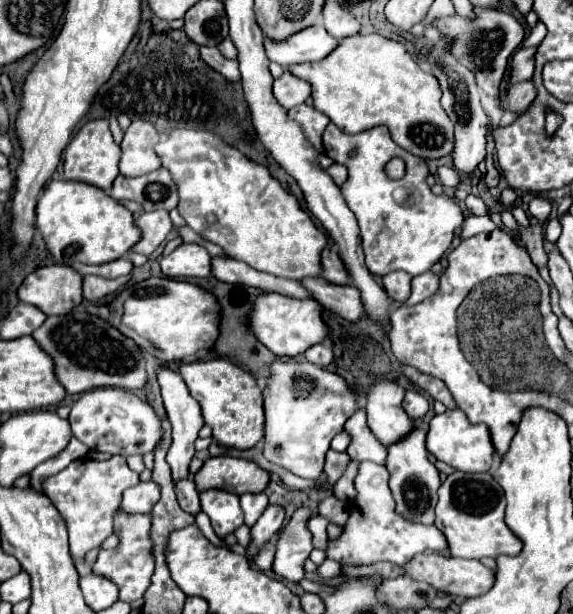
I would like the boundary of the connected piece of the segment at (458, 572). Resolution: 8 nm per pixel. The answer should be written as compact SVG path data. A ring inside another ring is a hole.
M418 553L418 555L414 555L402 567L402 575L406 575L408 579L414 579L414 581L424 581L424 583L432 585L436 591L444 591L444 593L456 595L456 597L476 597L476 595L482 595L494 583L494 571L484 567L480 561L456 559L456 557L442 555L442 553Z

